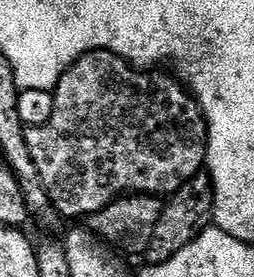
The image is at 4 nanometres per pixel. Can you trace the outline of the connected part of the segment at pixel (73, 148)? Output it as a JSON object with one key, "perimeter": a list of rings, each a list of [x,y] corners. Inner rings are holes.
{"perimeter":[[[89,51],[87,54],[82,55],[79,60],[73,64],[68,71],[66,71],[63,76],[59,79],[59,84],[55,87],[53,92],[55,100],[53,101],[53,115],[49,118],[47,124],[43,124],[40,127],[28,127],[27,132],[27,144],[29,145],[29,153],[33,153],[33,165],[37,165],[37,173],[41,173],[41,181],[45,185],[45,189],[49,193],[49,197],[53,201],[53,205],[58,209],[60,216],[64,220],[75,219],[71,221],[79,221],[79,219],[84,215],[84,217],[90,217],[98,213],[101,209],[105,209],[111,204],[114,199],[121,199],[125,195],[153,195],[156,197],[170,197],[175,191],[180,190],[186,185],[191,178],[195,175],[200,174],[204,170],[207,161],[207,122],[203,120],[203,109],[199,107],[199,104],[195,102],[195,97],[192,92],[188,91],[184,84],[180,83],[178,78],[172,77],[171,79],[167,75],[159,75],[163,73],[148,73],[143,69],[136,69],[131,66],[131,64],[126,63],[121,57],[117,57],[111,51]]]}

